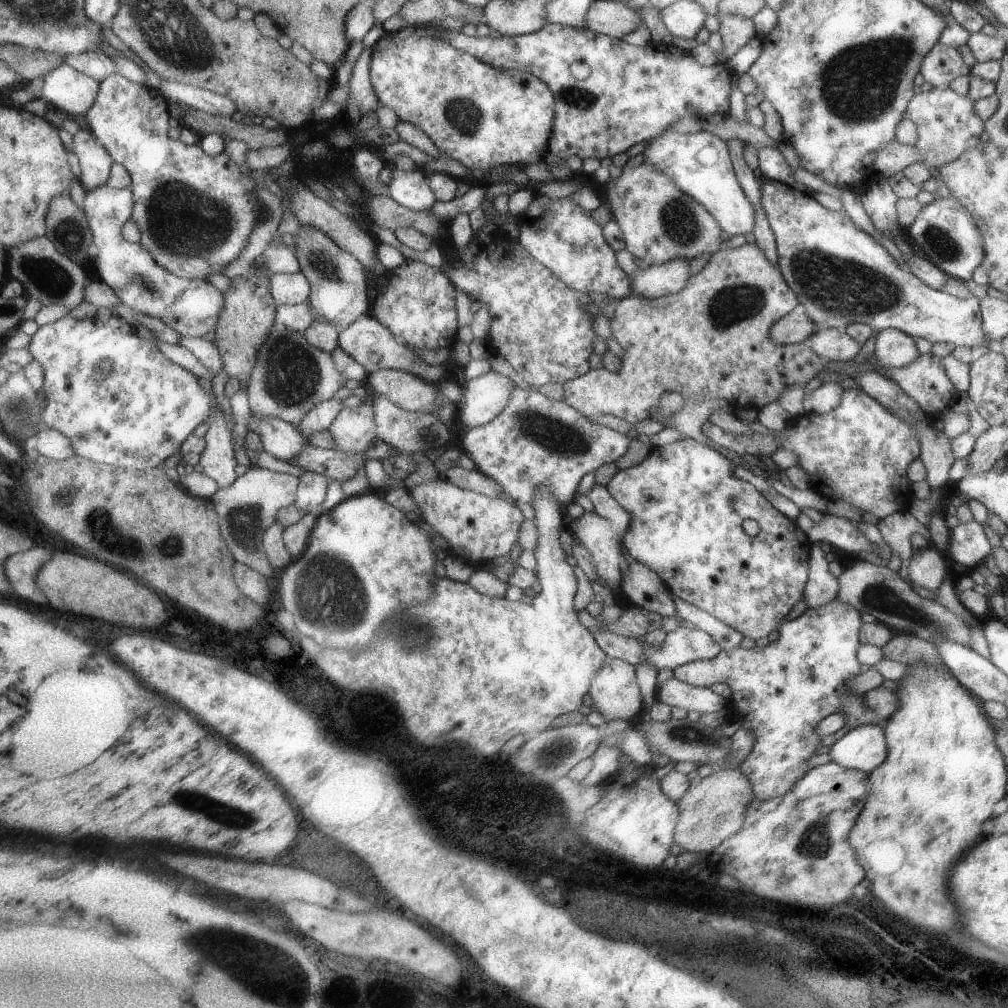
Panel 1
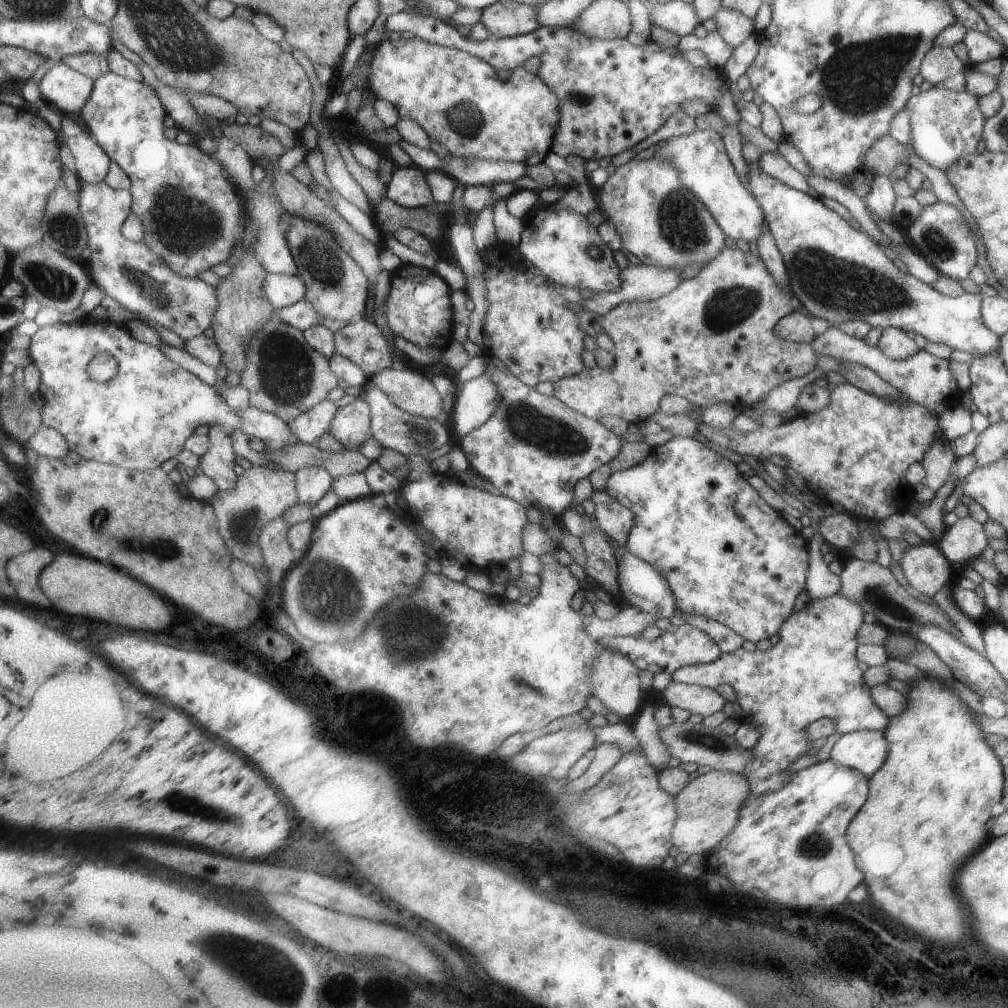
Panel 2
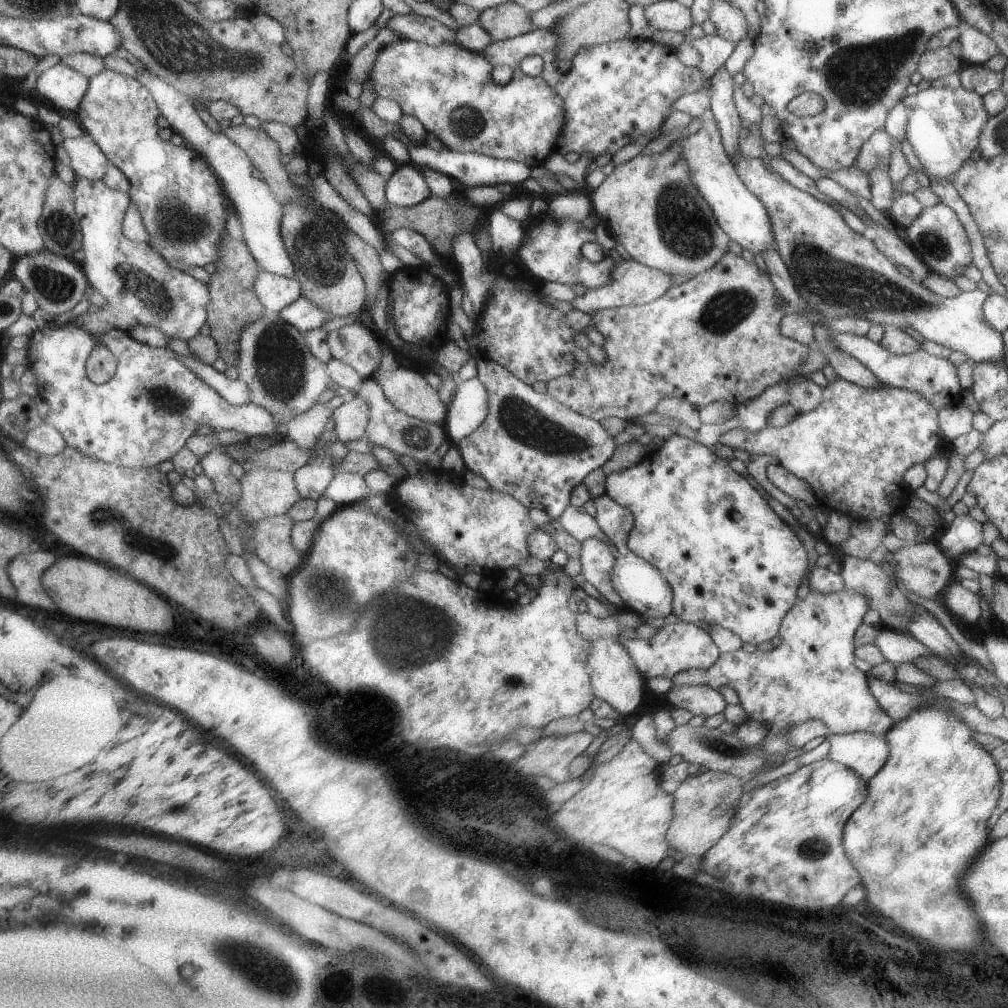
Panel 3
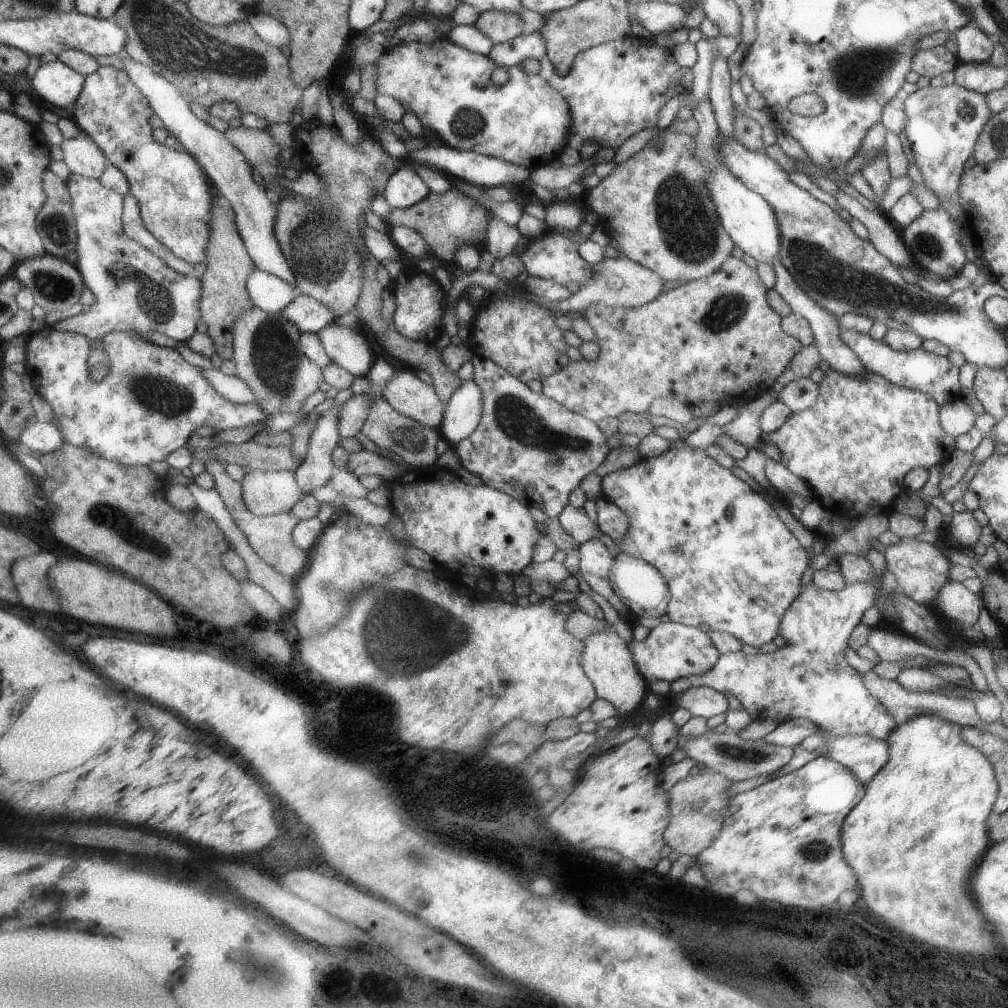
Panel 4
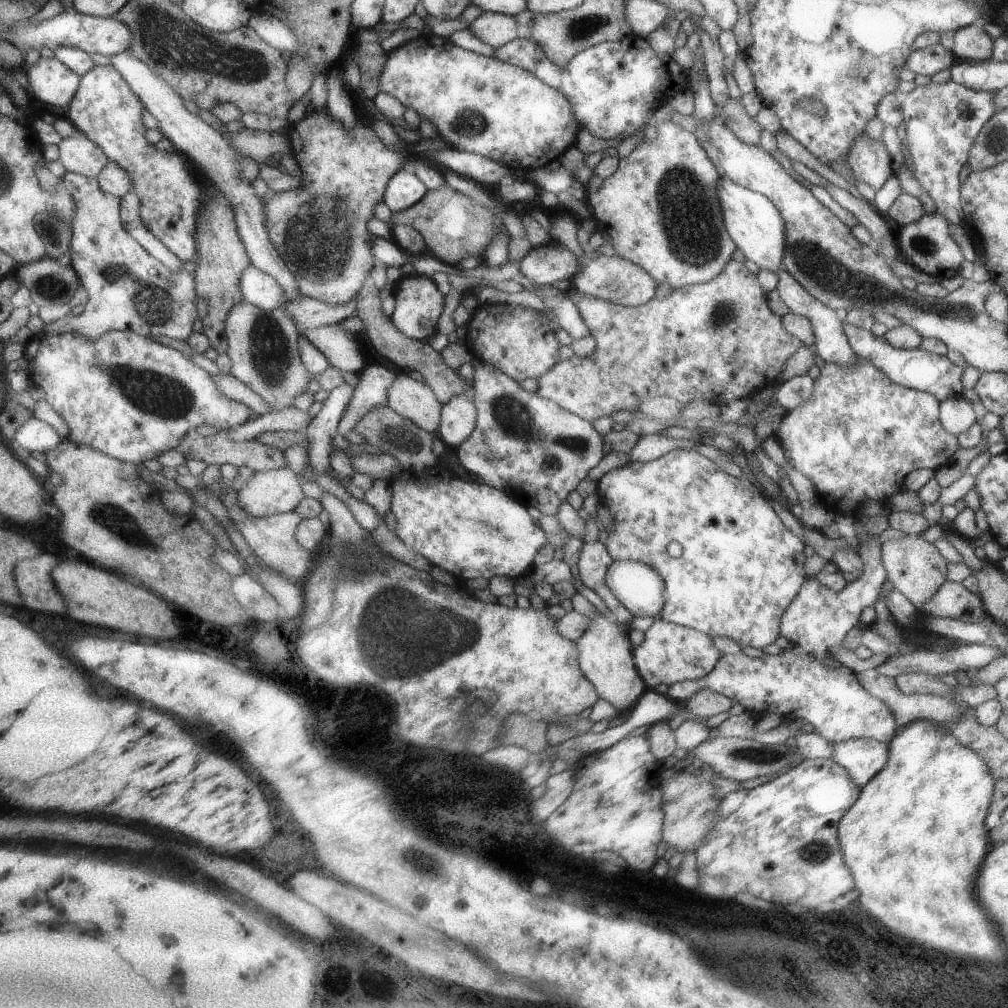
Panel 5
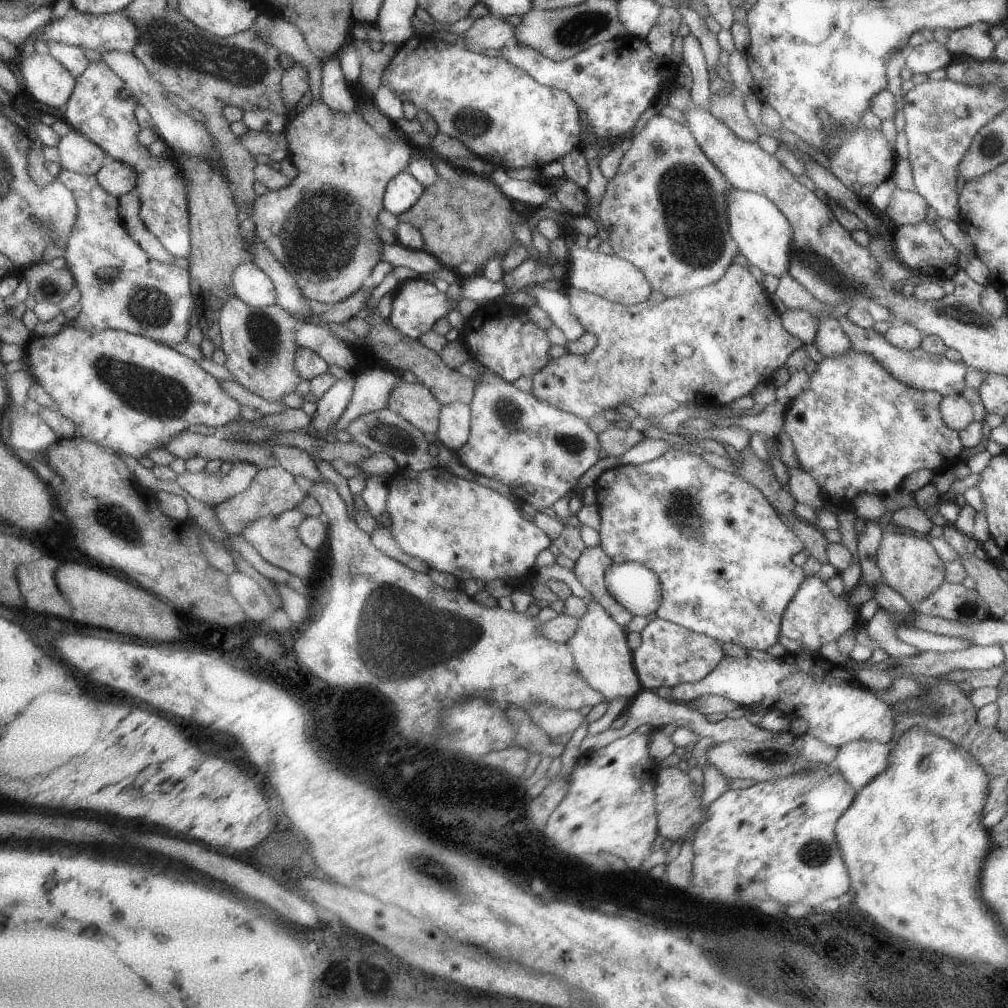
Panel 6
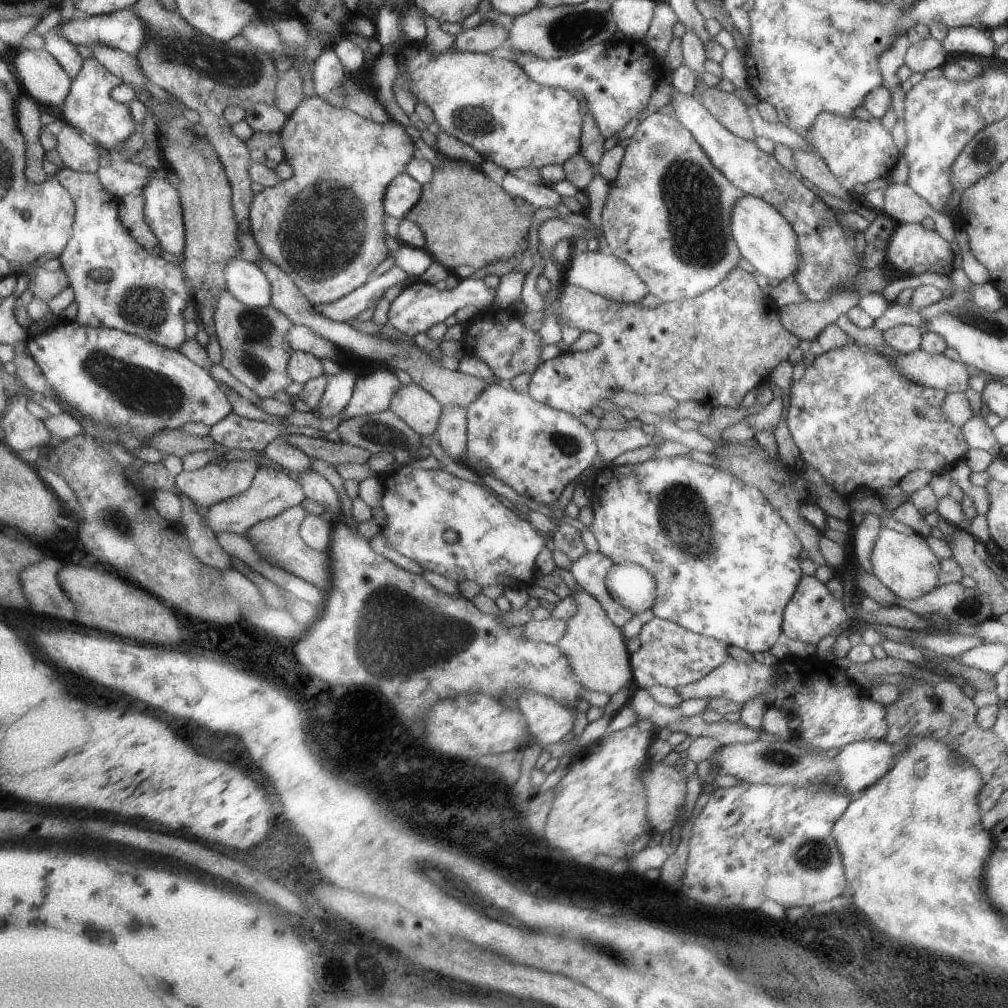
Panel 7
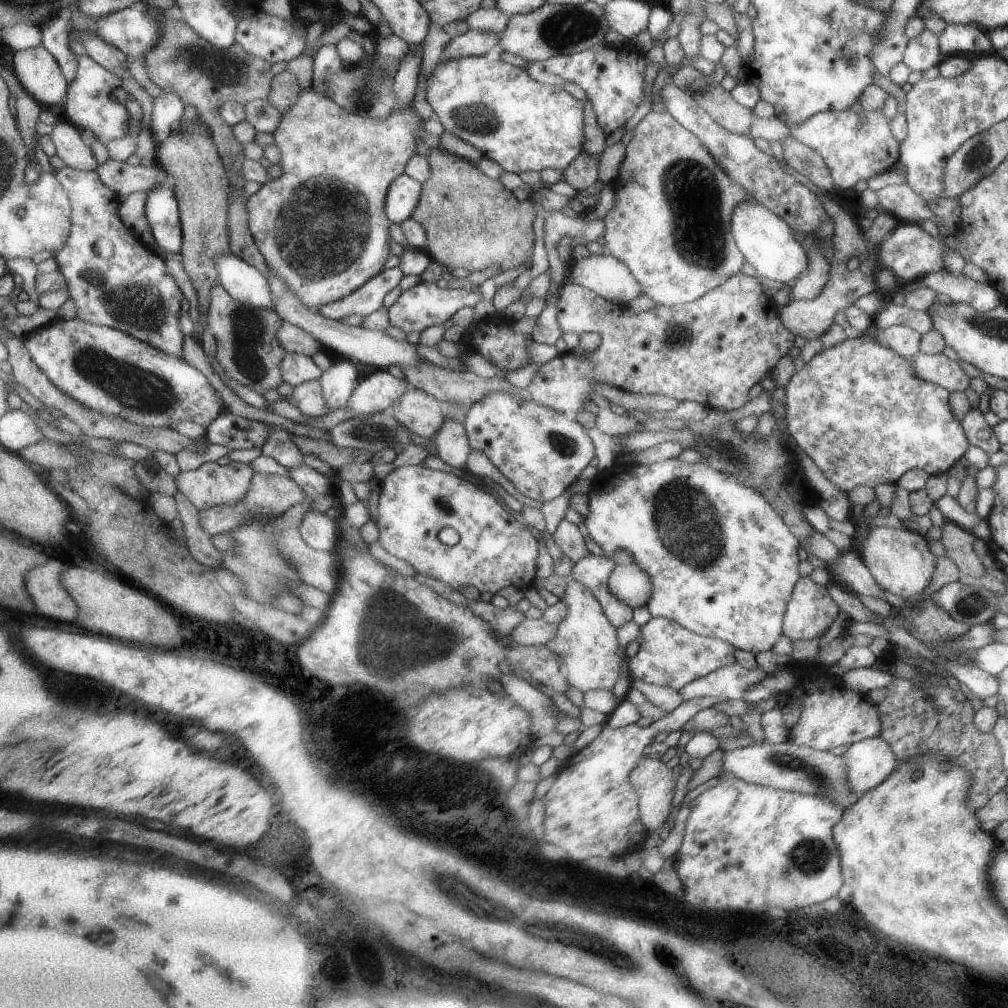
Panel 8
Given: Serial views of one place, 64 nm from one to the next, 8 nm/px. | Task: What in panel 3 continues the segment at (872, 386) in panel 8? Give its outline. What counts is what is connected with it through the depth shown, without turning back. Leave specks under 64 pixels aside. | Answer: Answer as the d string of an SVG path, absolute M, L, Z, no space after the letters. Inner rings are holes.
M837 377L836 381L828 383L826 388L823 389L822 402L813 410L807 413L799 413L796 418L791 419L789 422L781 423L776 427L766 427L758 432L745 431L744 429L731 429L724 432L719 437L720 444L730 446L733 450L746 450L750 455L763 455L770 454L776 456L782 466L786 467L794 476L806 481L814 494L818 497L820 506L826 507L831 511L840 511L844 514L860 516L866 519L879 519L882 516L894 515L896 512L903 512L904 500L912 494L912 490L908 488L905 481L906 471L914 465L925 463L938 449L950 448L950 440L946 439L941 431L938 410L934 408L922 395L907 391L904 389L895 389L890 385L884 385L881 382L879 389L865 389L859 387L857 384L852 384L843 378Z

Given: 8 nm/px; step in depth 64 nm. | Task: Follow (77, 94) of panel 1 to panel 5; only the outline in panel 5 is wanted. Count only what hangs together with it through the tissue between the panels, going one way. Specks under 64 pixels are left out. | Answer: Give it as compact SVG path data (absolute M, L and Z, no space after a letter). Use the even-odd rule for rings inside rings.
M42 55L36 64L30 66L32 67L25 69L25 71L28 74L34 95L44 103L70 111L72 109L72 102L76 98L80 86L82 86L83 77L71 70L70 66L61 62L57 57L47 58L45 55Z

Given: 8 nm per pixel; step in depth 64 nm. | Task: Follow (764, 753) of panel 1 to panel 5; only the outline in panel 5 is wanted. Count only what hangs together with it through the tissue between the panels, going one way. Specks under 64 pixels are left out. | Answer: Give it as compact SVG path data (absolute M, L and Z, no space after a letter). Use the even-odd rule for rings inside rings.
M866 534L862 538L858 556L864 562L865 570L854 582L835 587L832 583L820 584L815 577L808 577L802 584L781 620L781 636L792 643L792 648L764 658L750 658L744 652L722 655L704 678L672 684L666 695L676 703L684 704L699 690L714 690L742 704L750 717L780 714L788 720L810 722L814 733L832 745L857 738L876 739L889 745L900 728L892 710L886 702L872 696L858 680L857 673L838 662L830 652L842 645L852 628L860 625L862 610L876 603L887 581L878 534Z

